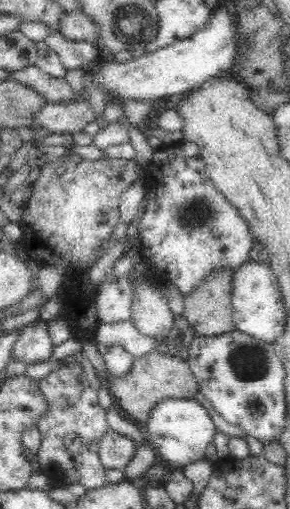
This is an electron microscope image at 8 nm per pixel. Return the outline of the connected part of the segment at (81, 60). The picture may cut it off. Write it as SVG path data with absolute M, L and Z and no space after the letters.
M55 31L44 39L44 45L59 55L61 64L66 70L77 70L90 65L99 54L95 44L88 41L73 41L65 39Z

